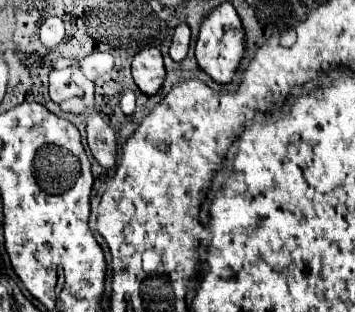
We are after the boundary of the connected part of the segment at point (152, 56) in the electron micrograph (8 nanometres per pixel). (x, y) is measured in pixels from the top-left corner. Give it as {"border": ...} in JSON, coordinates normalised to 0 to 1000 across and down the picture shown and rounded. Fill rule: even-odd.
{"border":[[[414,151],[375,189],[375,253],[380,272],[408,304],[437,304],[465,253],[465,215],[454,163],[437,151]]]}

